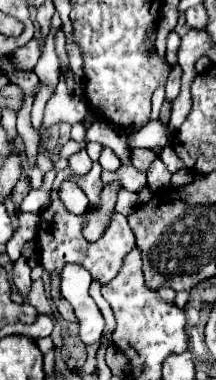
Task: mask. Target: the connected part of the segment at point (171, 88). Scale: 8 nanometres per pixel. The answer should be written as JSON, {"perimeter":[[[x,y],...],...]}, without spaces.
{"perimeter":[[[174,65],[172,73],[168,77],[168,83],[166,83],[166,101],[170,107],[174,105],[178,93],[180,93],[180,79],[182,79],[182,69],[178,65]]]}

